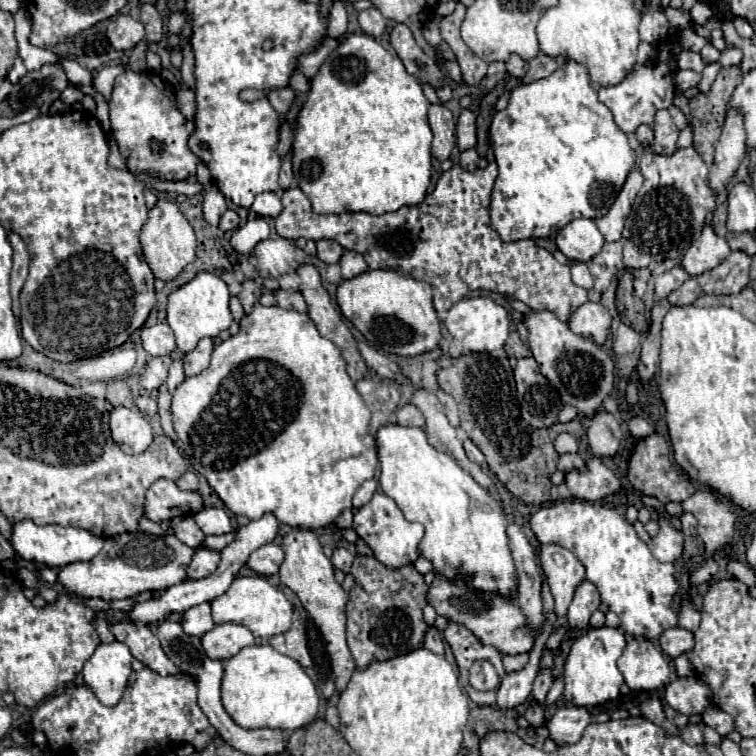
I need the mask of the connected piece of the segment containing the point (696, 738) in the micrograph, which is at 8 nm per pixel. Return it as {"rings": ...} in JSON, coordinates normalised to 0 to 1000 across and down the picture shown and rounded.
{"rings":[[[910,956],[910,959],[902,964],[899,975],[902,975],[907,983],[913,983],[913,985],[931,983],[931,975],[929,975],[929,962],[926,962],[926,959],[915,959],[915,956]]]}

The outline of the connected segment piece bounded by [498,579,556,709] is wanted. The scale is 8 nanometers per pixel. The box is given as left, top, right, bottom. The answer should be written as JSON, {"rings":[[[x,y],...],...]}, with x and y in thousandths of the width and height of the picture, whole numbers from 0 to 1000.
{"rings":[[[720,766],[717,771],[717,795],[720,795],[720,806],[722,806],[722,813],[725,813],[725,821],[722,821],[722,829],[714,840],[714,845],[709,848],[706,858],[701,861],[701,874],[696,877],[696,882],[690,882],[688,888],[680,888],[680,890],[672,890],[661,909],[659,909],[659,935],[661,938],[677,938],[677,935],[685,935],[690,930],[696,930],[701,922],[704,922],[704,906],[706,906],[706,896],[714,885],[714,866],[717,866],[717,858],[720,858],[720,851],[725,848],[730,832],[733,832],[733,824],[735,824],[735,816],[730,811],[733,806],[733,790],[728,784],[728,776]]]}

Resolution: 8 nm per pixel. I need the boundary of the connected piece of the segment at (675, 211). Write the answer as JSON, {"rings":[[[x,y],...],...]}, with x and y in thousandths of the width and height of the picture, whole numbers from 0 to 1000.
{"rings":[[[918,194],[897,197],[889,208],[876,208],[868,202],[852,202],[844,213],[852,231],[852,245],[836,271],[836,282],[828,290],[823,308],[823,327],[802,324],[794,337],[778,345],[780,361],[786,364],[786,385],[796,388],[804,382],[807,369],[820,356],[847,356],[857,353],[865,340],[899,340],[915,321],[915,306],[921,308],[931,300],[937,279],[947,274],[947,255],[939,250],[937,218],[921,202]]]}

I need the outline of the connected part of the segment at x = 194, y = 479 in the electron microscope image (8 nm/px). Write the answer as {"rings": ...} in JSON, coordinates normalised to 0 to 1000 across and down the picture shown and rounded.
{"rings":[[[246,623],[235,639],[233,639],[238,647],[246,647],[246,649],[262,649],[265,647],[265,639],[262,631],[254,626],[254,623]]]}

